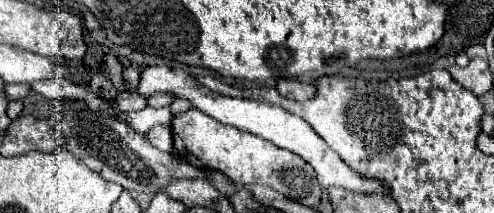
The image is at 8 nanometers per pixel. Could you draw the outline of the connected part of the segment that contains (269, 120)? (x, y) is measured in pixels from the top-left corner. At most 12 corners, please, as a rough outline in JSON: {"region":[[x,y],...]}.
{"region":[[148,66],[138,95],[166,93],[300,155],[322,187],[390,189],[360,177],[300,117],[208,91],[184,69]]}

